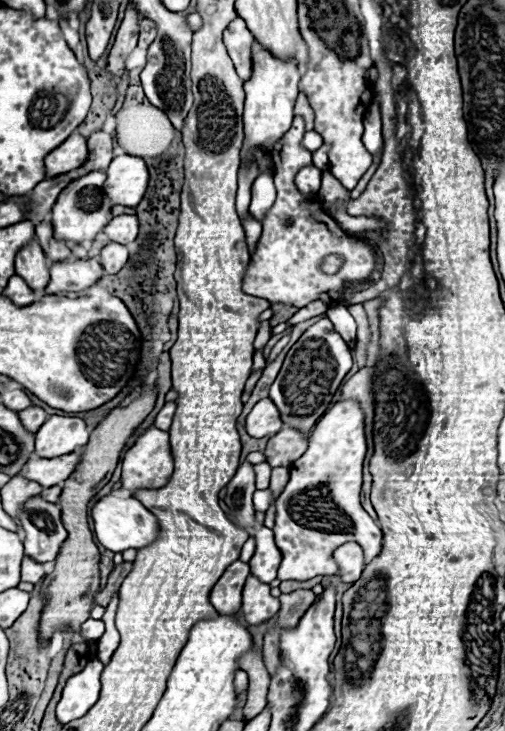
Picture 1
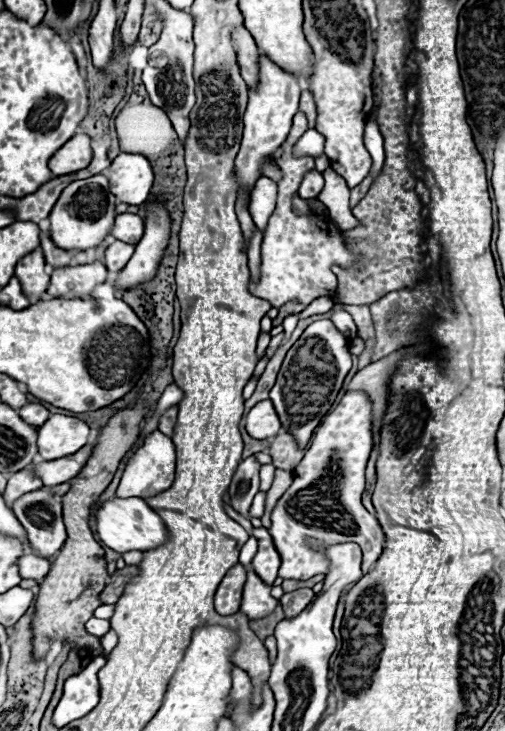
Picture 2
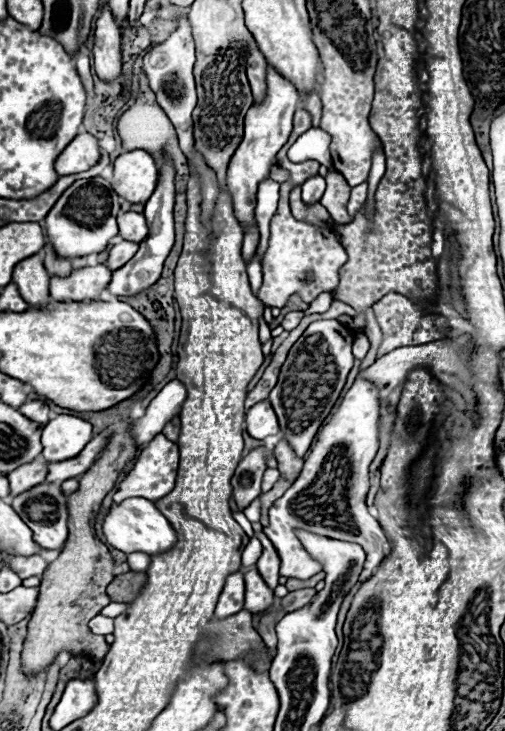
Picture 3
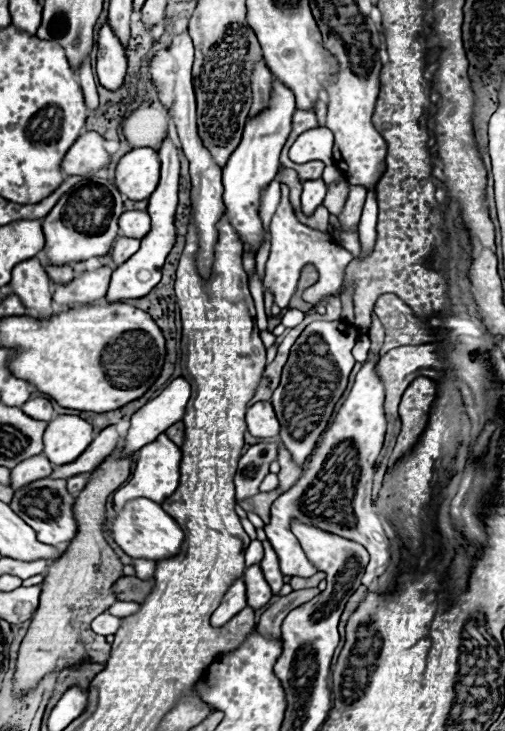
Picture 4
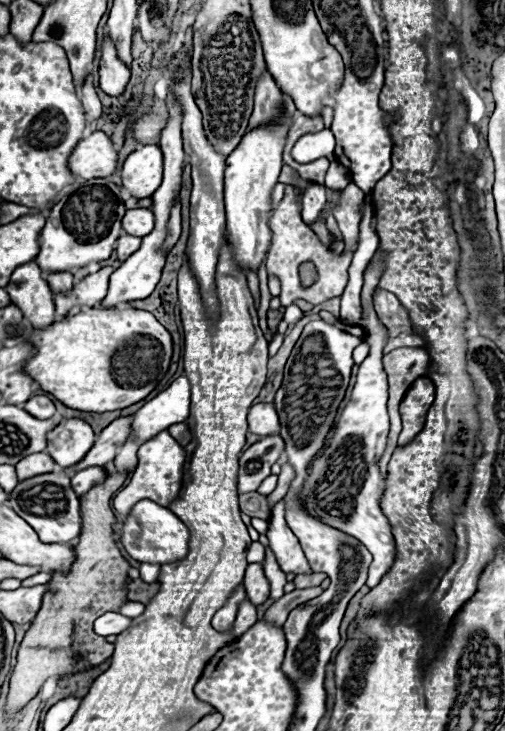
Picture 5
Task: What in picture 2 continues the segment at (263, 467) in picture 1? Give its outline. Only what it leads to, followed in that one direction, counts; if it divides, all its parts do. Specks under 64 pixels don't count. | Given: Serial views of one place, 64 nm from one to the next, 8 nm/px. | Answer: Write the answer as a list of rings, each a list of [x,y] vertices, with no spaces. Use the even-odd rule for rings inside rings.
[[[262,464],[262,468],[260,468],[260,490],[268,490],[270,488],[270,484],[272,484],[272,480],[274,480],[274,466],[272,464]]]

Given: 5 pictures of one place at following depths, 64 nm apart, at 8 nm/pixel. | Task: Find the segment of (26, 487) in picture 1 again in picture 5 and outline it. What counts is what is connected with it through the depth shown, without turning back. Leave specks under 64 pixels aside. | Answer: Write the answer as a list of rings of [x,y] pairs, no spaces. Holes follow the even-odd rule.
[[[36,452],[36,454],[22,458],[16,464],[16,478],[20,482],[20,480],[28,480],[30,476],[50,474],[54,470],[56,470],[56,464],[50,460],[50,456],[46,456],[46,452]]]

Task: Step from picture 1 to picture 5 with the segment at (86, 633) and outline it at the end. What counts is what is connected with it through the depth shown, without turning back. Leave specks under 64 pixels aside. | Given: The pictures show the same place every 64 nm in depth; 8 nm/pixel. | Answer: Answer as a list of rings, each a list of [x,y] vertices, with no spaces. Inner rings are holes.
[[[106,612],[94,622],[94,632],[100,636],[110,636],[126,630],[128,626],[130,626],[130,618],[116,612]]]

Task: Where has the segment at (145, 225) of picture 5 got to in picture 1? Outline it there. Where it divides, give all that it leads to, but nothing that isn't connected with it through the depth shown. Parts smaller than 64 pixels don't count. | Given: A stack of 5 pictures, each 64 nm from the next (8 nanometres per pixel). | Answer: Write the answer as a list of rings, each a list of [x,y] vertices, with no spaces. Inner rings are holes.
[[[128,214],[116,216],[108,222],[108,226],[104,228],[104,234],[108,236],[110,242],[128,246],[138,236],[138,220],[136,220],[136,216],[128,216]]]

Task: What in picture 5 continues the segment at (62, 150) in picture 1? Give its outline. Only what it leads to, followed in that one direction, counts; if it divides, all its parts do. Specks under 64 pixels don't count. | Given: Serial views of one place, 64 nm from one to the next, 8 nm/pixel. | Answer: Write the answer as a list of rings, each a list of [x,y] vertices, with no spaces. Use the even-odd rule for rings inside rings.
[[[92,132],[88,138],[82,138],[76,144],[76,148],[72,150],[72,154],[68,158],[68,168],[70,168],[70,172],[74,172],[74,176],[90,180],[90,178],[110,176],[116,170],[116,162],[118,162],[118,152],[112,148],[110,138],[104,132]]]

